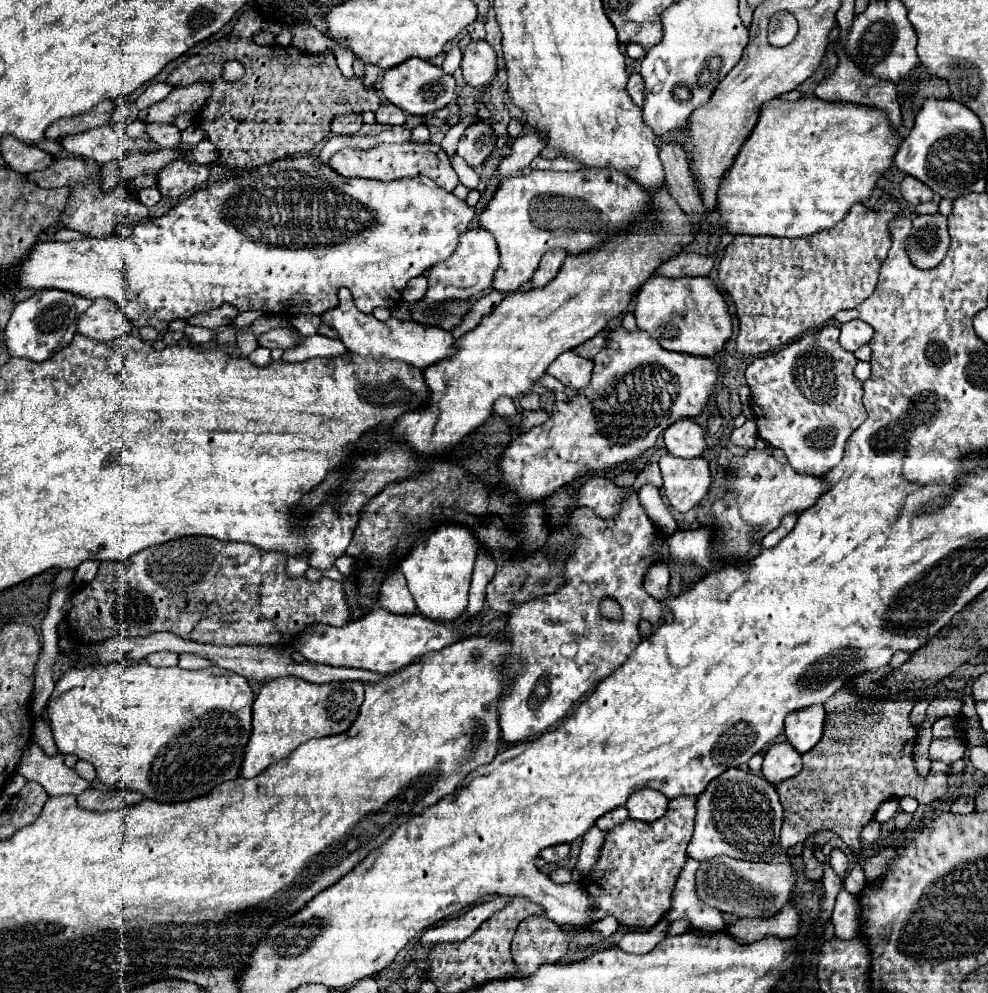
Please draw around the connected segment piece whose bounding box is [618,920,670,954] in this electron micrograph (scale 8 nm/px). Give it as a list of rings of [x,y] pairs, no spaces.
[[[660,920],[654,928],[650,928],[648,932],[626,932],[622,936],[624,944],[618,944],[618,948],[622,948],[624,952],[634,952],[634,954],[644,954],[650,952],[658,942],[662,942],[666,930],[668,930],[670,922],[668,920]]]

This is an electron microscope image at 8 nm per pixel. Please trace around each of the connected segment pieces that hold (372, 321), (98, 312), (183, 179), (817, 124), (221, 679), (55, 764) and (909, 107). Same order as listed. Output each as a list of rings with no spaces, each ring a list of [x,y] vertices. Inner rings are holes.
[[[346,288],[338,292],[340,304],[338,308],[324,312],[322,314],[322,324],[334,328],[340,336],[340,340],[346,344],[346,348],[358,356],[368,356],[368,358],[390,358],[390,360],[402,360],[406,364],[412,364],[420,370],[448,358],[454,348],[452,348],[452,334],[442,330],[442,328],[430,328],[422,326],[418,322],[402,322],[396,318],[388,318],[386,322],[376,320],[374,316],[366,316],[354,308],[352,296]]]
[[[98,298],[78,320],[78,334],[98,342],[108,342],[132,330],[126,314],[110,298]]]
[[[174,160],[174,162],[170,162],[170,166],[166,164],[158,172],[158,188],[164,196],[178,198],[184,192],[194,190],[196,186],[204,184],[208,176],[210,176],[210,166]]]
[[[818,98],[796,102],[768,100],[760,108],[758,122],[736,154],[732,166],[720,180],[716,212],[722,216],[730,234],[752,236],[810,236],[838,224],[852,204],[864,202],[876,180],[888,170],[898,150],[900,136],[876,108],[856,104],[830,104]]]
[[[112,662],[106,666],[92,666],[92,668],[72,668],[68,670],[58,682],[56,688],[48,700],[48,718],[52,734],[56,734],[54,742],[62,754],[76,754],[80,760],[86,760],[96,766],[96,778],[112,788],[128,788],[142,792],[144,796],[158,800],[158,802],[182,802],[192,800],[208,794],[212,788],[216,788],[222,782],[240,778],[240,768],[244,760],[244,748],[252,734],[252,702],[254,692],[248,686],[246,678],[220,670],[216,666],[208,666],[204,670],[184,670],[184,668],[154,668],[148,664],[136,664],[128,666],[126,662]]]
[[[30,742],[22,750],[18,772],[26,780],[34,780],[42,784],[50,796],[54,794],[76,794],[78,796],[80,792],[90,788],[90,784],[84,778],[80,778],[74,770],[64,766],[62,754],[48,756],[36,742]]]
[[[918,66],[918,72],[910,72],[900,84],[898,84],[898,102],[902,108],[902,124],[906,130],[912,128],[914,116],[922,108],[922,102],[930,96],[934,98],[950,98],[948,84],[942,78],[930,76],[922,70],[924,66]]]

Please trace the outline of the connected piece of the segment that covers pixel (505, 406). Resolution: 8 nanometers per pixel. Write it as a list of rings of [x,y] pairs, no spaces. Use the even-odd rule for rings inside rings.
[[[498,398],[496,404],[493,406],[493,416],[500,416],[504,418],[511,418],[517,414],[515,403],[512,402],[512,398]]]

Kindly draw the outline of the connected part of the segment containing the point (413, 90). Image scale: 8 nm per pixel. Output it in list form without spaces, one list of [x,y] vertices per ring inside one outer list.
[[[410,58],[410,60],[404,60],[402,64],[398,64],[396,68],[384,70],[382,92],[392,104],[402,108],[404,112],[416,114],[416,116],[426,116],[426,114],[432,114],[432,112],[444,108],[454,98],[456,80],[454,80],[454,76],[446,74],[442,68],[438,68],[426,60]]]

